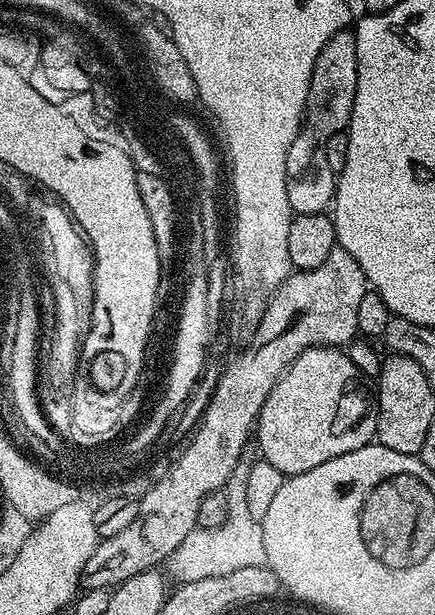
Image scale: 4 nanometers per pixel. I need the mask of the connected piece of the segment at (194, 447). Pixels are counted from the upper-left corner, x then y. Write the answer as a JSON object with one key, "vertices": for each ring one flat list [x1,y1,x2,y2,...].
{"vertices":[[337,246,326,254,317,268,309,272,293,271,276,291,267,297,264,313,258,326,251,333,252,341,233,358,223,365,220,381,216,384,214,394,202,414,202,418,184,444,185,453,172,474,163,482,158,482,147,493,139,497,137,514,130,526,123,527,113,537,106,537,97,543,96,548,86,558,86,566,80,575,80,583,88,588,115,589,116,585,134,578,134,574,142,574,159,569,167,561,178,546,182,546,182,538,198,527,198,506,212,492,221,491,227,485,230,474,242,462,240,456,253,439,256,419,260,417,262,406,280,380,281,374,294,363,300,355,311,348,340,348,347,346,358,336,358,305,362,303,362,294,370,291,368,280,362,274,362,266,346,254,346,250]]}

